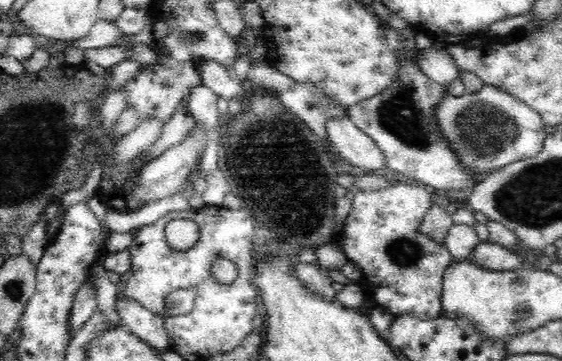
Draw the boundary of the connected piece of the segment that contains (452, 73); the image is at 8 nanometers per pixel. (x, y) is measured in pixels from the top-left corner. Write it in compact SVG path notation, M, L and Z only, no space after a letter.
M445 46L442 49L430 47L421 50L418 54L418 67L431 80L439 83L445 91L449 88L448 84L458 78L460 71L453 55Z

